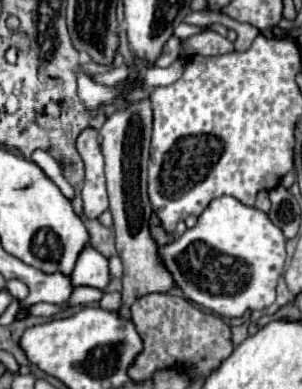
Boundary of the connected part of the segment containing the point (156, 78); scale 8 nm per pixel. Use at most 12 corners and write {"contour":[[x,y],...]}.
{"contour":[[183,63],[147,69],[141,77],[145,89],[175,83],[183,73]]}

